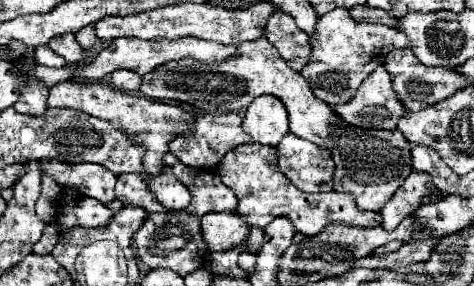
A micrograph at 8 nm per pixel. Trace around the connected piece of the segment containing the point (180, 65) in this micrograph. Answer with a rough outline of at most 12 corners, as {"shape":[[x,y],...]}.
{"shape":[[266,38],[182,58],[140,92],[198,112],[282,100],[290,132],[336,150],[334,190],[378,212],[412,172],[400,130],[346,126]]}

